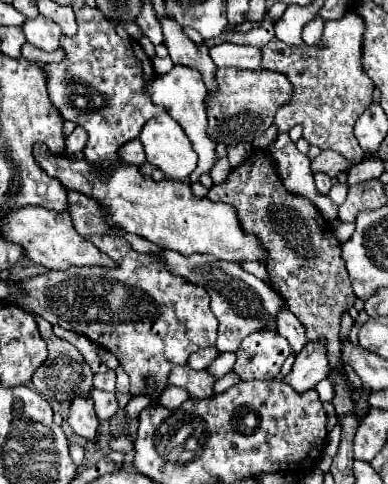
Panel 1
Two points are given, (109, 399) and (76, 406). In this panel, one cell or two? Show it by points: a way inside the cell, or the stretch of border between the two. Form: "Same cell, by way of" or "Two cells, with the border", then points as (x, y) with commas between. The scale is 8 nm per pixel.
Two cells, with the border (91, 396), (93, 398), (95, 413), (97, 414), (97, 417), (99, 419), (97, 437), (95, 438), (96, 443)

